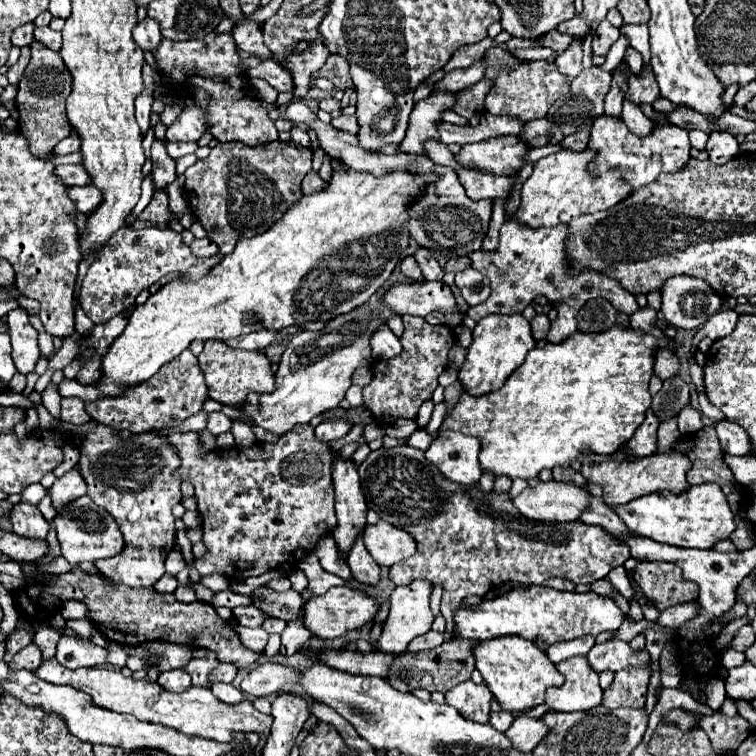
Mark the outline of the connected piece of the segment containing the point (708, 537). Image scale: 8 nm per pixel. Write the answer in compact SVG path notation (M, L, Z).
M717 483L693 485L681 493L673 493L667 489L657 491L651 495L643 495L641 499L633 499L631 503L625 503L621 507L615 507L615 511L629 527L629 531L677 547L711 549L717 541L727 539L735 531L733 513Z

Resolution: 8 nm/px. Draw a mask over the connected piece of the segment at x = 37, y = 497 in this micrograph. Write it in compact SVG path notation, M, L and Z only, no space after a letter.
M33 483L21 491L21 501L37 505L43 499L43 495L45 495L45 487L41 483Z

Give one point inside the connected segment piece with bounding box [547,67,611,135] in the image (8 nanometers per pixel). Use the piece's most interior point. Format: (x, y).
(583, 105)

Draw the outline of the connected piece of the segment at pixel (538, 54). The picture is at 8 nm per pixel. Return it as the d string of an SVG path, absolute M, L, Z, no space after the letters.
M521 49L521 51L511 51L519 61L535 61L535 59L555 59L557 51L553 49Z

